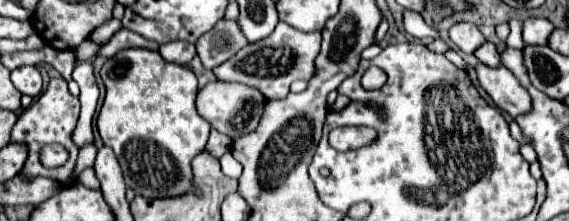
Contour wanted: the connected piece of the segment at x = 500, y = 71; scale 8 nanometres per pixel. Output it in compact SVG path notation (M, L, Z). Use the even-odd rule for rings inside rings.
M477 65L477 77L481 81L481 87L487 91L487 95L493 99L493 103L509 113L513 119L517 115L523 115L531 111L531 99L525 87L517 81L513 73L509 73L503 65L493 69L493 67L483 67Z

